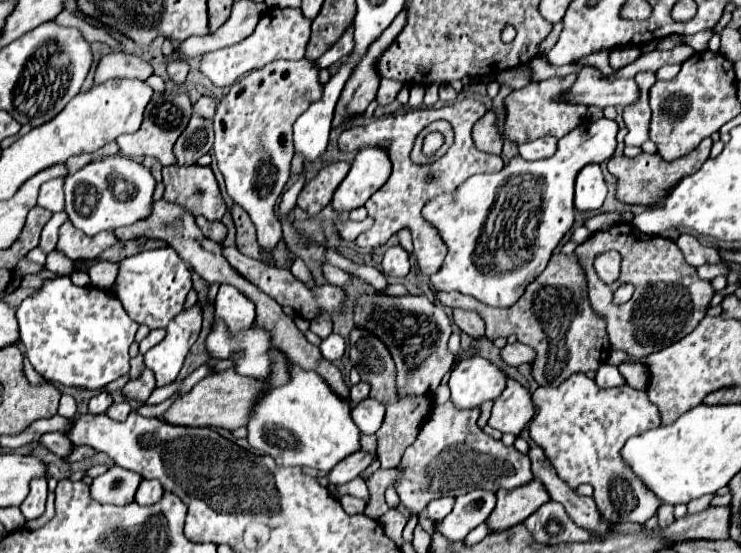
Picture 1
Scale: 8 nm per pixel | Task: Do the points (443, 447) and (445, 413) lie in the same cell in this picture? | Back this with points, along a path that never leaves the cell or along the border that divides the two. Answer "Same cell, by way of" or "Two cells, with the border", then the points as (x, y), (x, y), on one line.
Same cell, by way of (440, 430)

